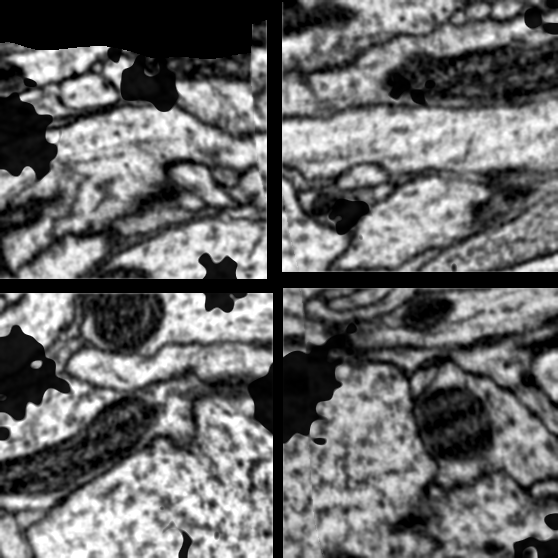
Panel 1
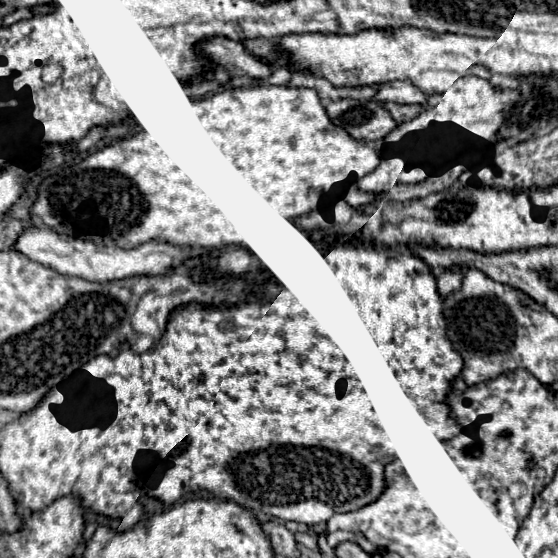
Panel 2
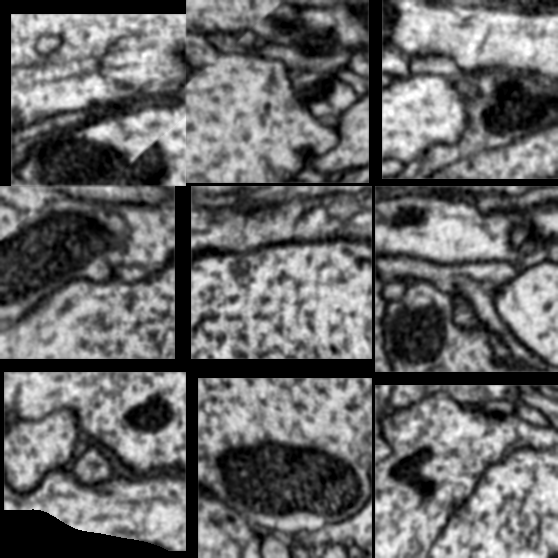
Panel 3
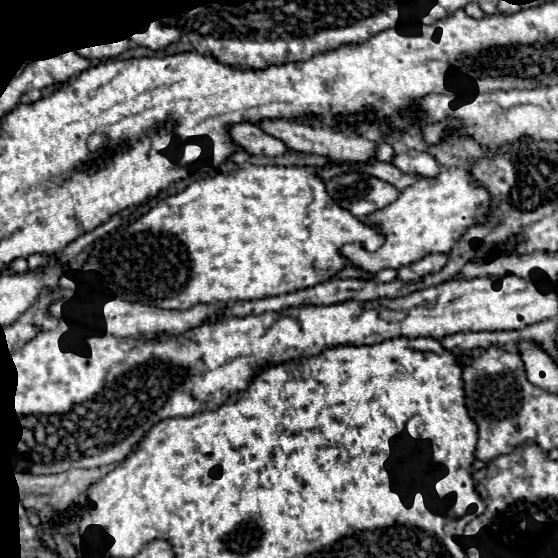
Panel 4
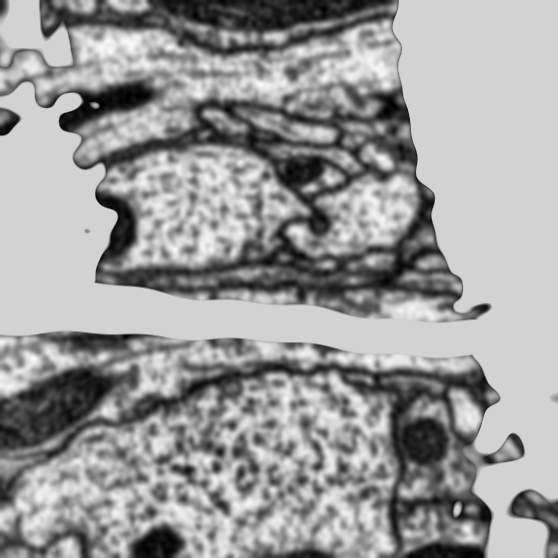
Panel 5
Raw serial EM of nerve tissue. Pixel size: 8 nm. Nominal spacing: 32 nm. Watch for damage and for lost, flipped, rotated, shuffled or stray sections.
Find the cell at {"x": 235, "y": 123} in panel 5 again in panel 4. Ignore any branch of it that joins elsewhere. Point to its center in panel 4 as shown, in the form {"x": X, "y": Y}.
{"x": 257, "y": 142}

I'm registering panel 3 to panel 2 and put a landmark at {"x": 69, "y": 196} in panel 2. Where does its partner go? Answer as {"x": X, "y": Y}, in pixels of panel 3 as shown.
{"x": 64, "y": 164}

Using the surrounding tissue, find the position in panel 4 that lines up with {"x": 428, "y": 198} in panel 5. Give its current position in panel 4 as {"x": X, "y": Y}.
{"x": 476, "y": 192}

